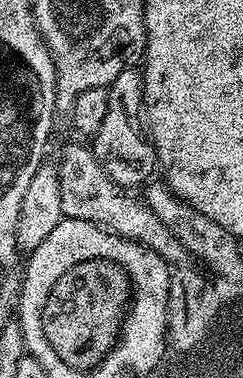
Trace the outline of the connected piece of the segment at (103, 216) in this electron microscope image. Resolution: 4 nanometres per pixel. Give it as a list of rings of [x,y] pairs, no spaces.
[[[87,143],[66,145],[60,152],[58,167],[62,186],[62,210],[67,219],[86,220],[108,229],[116,236],[137,240],[139,244],[145,244],[158,253],[169,265],[175,266],[184,260],[186,253],[182,242],[178,242],[178,238],[174,238],[174,234],[166,230],[162,218],[158,218],[154,210],[147,208],[139,195],[133,194],[108,177],[103,164],[96,159]]]

